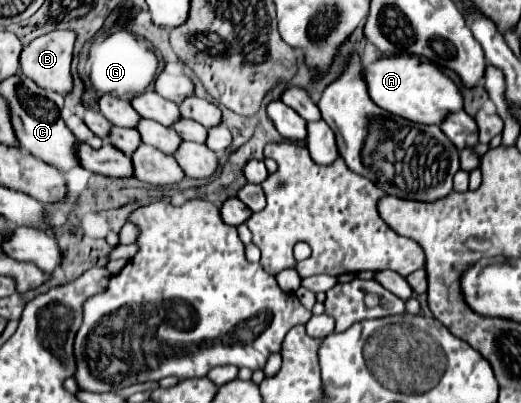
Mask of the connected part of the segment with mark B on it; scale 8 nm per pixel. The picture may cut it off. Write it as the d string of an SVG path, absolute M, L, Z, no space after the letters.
M52 31L40 35L20 53L20 69L42 89L68 93L72 89L70 61L76 35L72 31Z

